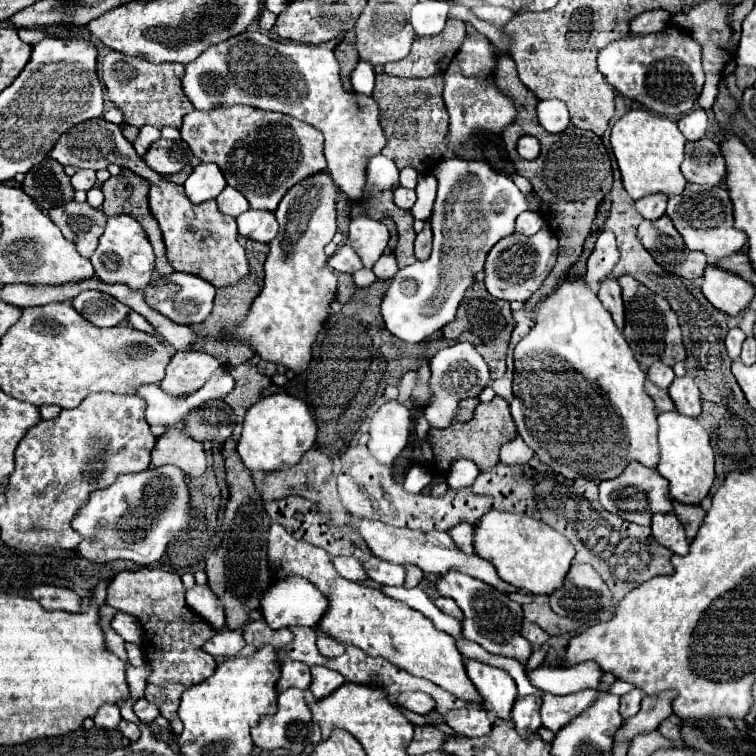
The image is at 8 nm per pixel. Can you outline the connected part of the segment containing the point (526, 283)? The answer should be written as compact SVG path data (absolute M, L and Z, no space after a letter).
M543 229L531 237L525 237L519 233L503 237L499 243L495 243L495 247L487 255L487 263L485 263L487 291L497 299L525 303L541 287L541 283L547 279L547 275L555 267L557 251L559 251L557 237L547 229Z

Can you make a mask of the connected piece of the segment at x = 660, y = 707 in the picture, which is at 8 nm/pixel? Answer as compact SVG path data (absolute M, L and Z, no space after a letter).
M665 691L659 697L645 697L641 703L641 711L627 719L615 733L615 741L631 741L635 735L641 733L651 733L655 731L661 721L665 721L673 711L671 711L671 699L675 697L673 691Z

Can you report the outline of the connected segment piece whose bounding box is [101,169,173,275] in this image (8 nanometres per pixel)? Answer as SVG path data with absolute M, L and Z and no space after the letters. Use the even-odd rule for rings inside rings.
M121 169L121 173L117 177L109 177L103 183L101 191L105 195L105 203L103 203L105 215L129 213L135 219L139 219L143 229L149 235L149 241L151 241L153 249L155 249L155 257L157 257L155 269L161 275L171 275L173 267L165 259L165 245L163 245L163 235L161 235L161 229L159 229L159 223L149 211L149 199L147 199L149 183L145 179L141 179L139 175L135 175L133 171ZM127 185L133 187L131 193L125 189Z

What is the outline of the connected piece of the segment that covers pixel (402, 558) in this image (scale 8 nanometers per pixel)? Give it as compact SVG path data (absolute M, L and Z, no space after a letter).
M351 515L349 525L363 537L363 541L369 545L371 553L383 561L397 563L397 565L415 565L431 575L445 575L451 569L455 569L459 573L467 573L475 579L481 579L503 593L517 591L515 587L511 587L509 583L499 579L499 575L495 573L495 567L489 561L481 559L479 555L467 555L467 553L459 551L459 547L455 547L449 533L441 533L441 531L419 533L419 531L411 531L411 529L399 529L399 527L393 527L393 525L387 525L381 521L373 521L373 519L361 519L357 515Z

